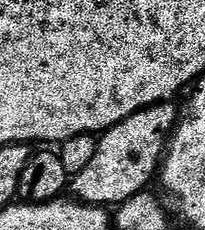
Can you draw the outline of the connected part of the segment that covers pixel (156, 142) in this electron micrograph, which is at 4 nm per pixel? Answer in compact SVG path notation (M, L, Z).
M169 100L159 102L157 106L142 108L138 112L134 112L134 116L126 116L126 120L114 124L114 128L99 135L98 152L94 152L93 158L90 159L90 165L82 168L82 172L71 175L71 197L75 201L85 202L88 206L115 208L121 206L126 200L130 200L130 196L145 193L149 189L148 181L151 178L153 181L157 177L164 160L164 151L168 149L169 135L176 128L178 121L178 106L176 110L176 104L175 101Z

